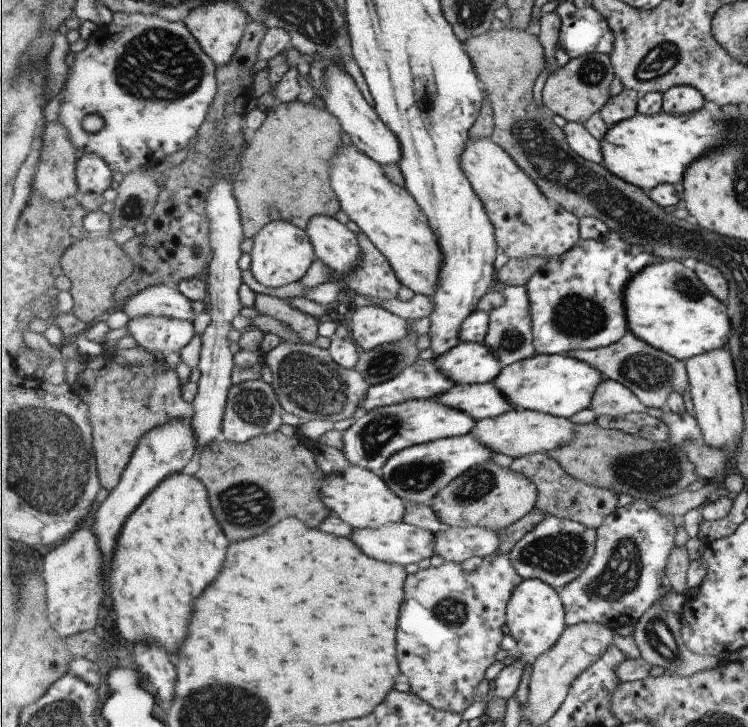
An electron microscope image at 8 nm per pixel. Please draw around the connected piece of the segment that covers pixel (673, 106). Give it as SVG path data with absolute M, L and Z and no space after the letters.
M674 86L664 92L663 112L667 114L695 114L707 105L705 95L694 86Z

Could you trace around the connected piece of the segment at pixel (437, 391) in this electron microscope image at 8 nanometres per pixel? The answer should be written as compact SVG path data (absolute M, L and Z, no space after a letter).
M419 359L398 374L397 378L370 386L360 414L367 414L375 408L393 406L406 400L435 399L451 390L455 384L456 382L439 370L433 359Z

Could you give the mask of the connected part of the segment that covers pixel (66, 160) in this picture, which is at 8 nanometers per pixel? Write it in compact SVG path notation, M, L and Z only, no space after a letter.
M58 119L48 123L45 140L46 145L43 147L42 157L36 170L35 190L47 201L68 203L79 192L75 170L77 170L81 151L75 146L69 130Z

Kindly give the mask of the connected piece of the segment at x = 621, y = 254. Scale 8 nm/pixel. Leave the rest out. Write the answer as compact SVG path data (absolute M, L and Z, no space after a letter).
M616 236L603 238L601 241L580 239L569 253L562 255L562 258L549 257L546 266L543 266L526 284L531 303L537 355L563 355L571 350L602 349L619 342L630 330L625 302L627 286L635 278L635 274L643 272L647 266L659 260L662 259L657 258L645 246L631 244Z

